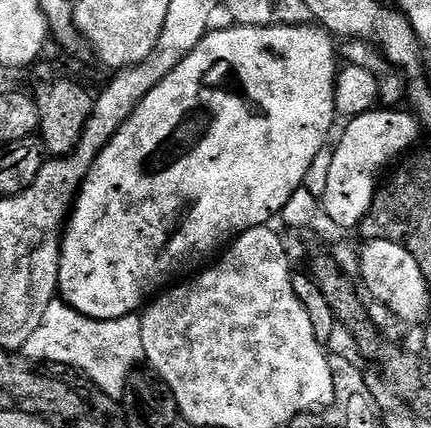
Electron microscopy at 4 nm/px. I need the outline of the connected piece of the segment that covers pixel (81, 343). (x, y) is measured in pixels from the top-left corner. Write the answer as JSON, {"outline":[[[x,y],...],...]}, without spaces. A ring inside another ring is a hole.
{"outline":[[[57,298],[49,310],[45,310],[41,326],[37,326],[29,342],[25,342],[22,355],[32,362],[48,360],[51,364],[76,368],[84,372],[88,376],[86,379],[105,395],[119,398],[123,395],[131,373],[145,360],[141,346],[141,319],[133,315],[120,320],[90,320]]]}

